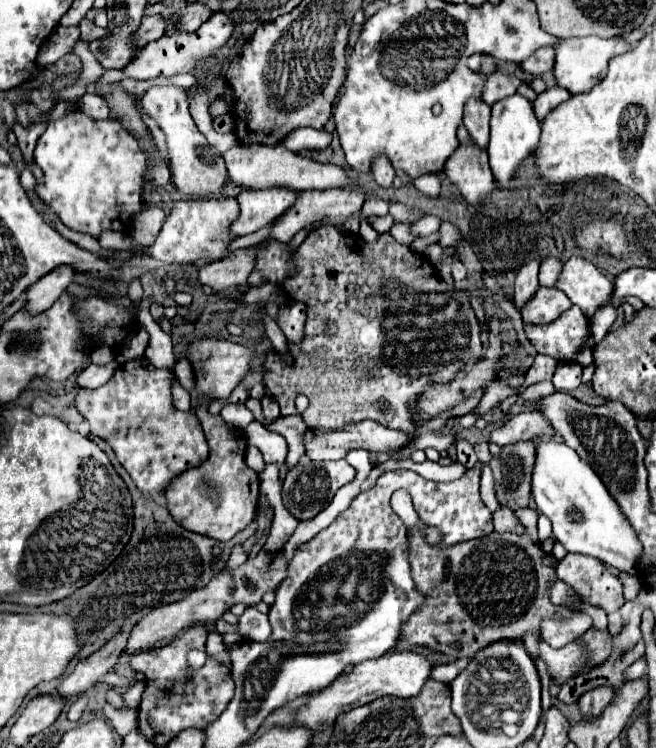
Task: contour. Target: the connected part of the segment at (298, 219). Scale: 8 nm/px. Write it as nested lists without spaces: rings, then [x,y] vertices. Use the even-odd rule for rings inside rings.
[[[315,190],[299,192],[297,202],[279,216],[269,238],[277,238],[279,242],[289,242],[299,230],[321,222],[323,218],[349,218],[361,212],[363,198],[361,194],[345,194],[345,190],[325,190],[325,194],[317,194]]]

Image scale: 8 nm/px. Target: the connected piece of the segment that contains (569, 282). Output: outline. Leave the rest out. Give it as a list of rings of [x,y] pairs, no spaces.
[[[571,256],[565,262],[561,282],[557,284],[573,304],[577,304],[589,318],[613,292],[613,282],[587,258]]]

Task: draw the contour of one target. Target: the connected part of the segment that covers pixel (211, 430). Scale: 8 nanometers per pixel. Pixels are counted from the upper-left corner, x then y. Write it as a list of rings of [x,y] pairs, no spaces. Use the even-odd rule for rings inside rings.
[[[207,406],[197,408],[195,412],[201,420],[207,444],[209,458],[197,466],[179,474],[169,488],[165,490],[169,512],[175,522],[193,530],[197,534],[205,534],[209,538],[227,542],[237,532],[241,532],[247,524],[251,524],[257,516],[259,506],[259,476],[245,464],[245,432],[233,426],[227,426],[221,416],[211,416]]]

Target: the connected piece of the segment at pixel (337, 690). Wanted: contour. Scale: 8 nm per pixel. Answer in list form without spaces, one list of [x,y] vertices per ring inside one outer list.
[[[413,650],[389,652],[381,658],[361,662],[349,674],[341,674],[333,684],[329,684],[321,692],[313,694],[313,698],[305,706],[299,708],[295,722],[309,726],[313,732],[319,732],[319,730],[331,726],[339,714],[349,712],[351,708],[363,706],[375,698],[381,698],[387,694],[399,696],[399,698],[413,698],[423,690],[427,678],[431,676],[431,670],[433,670],[433,664],[429,662],[429,658],[425,654],[419,654]]]

